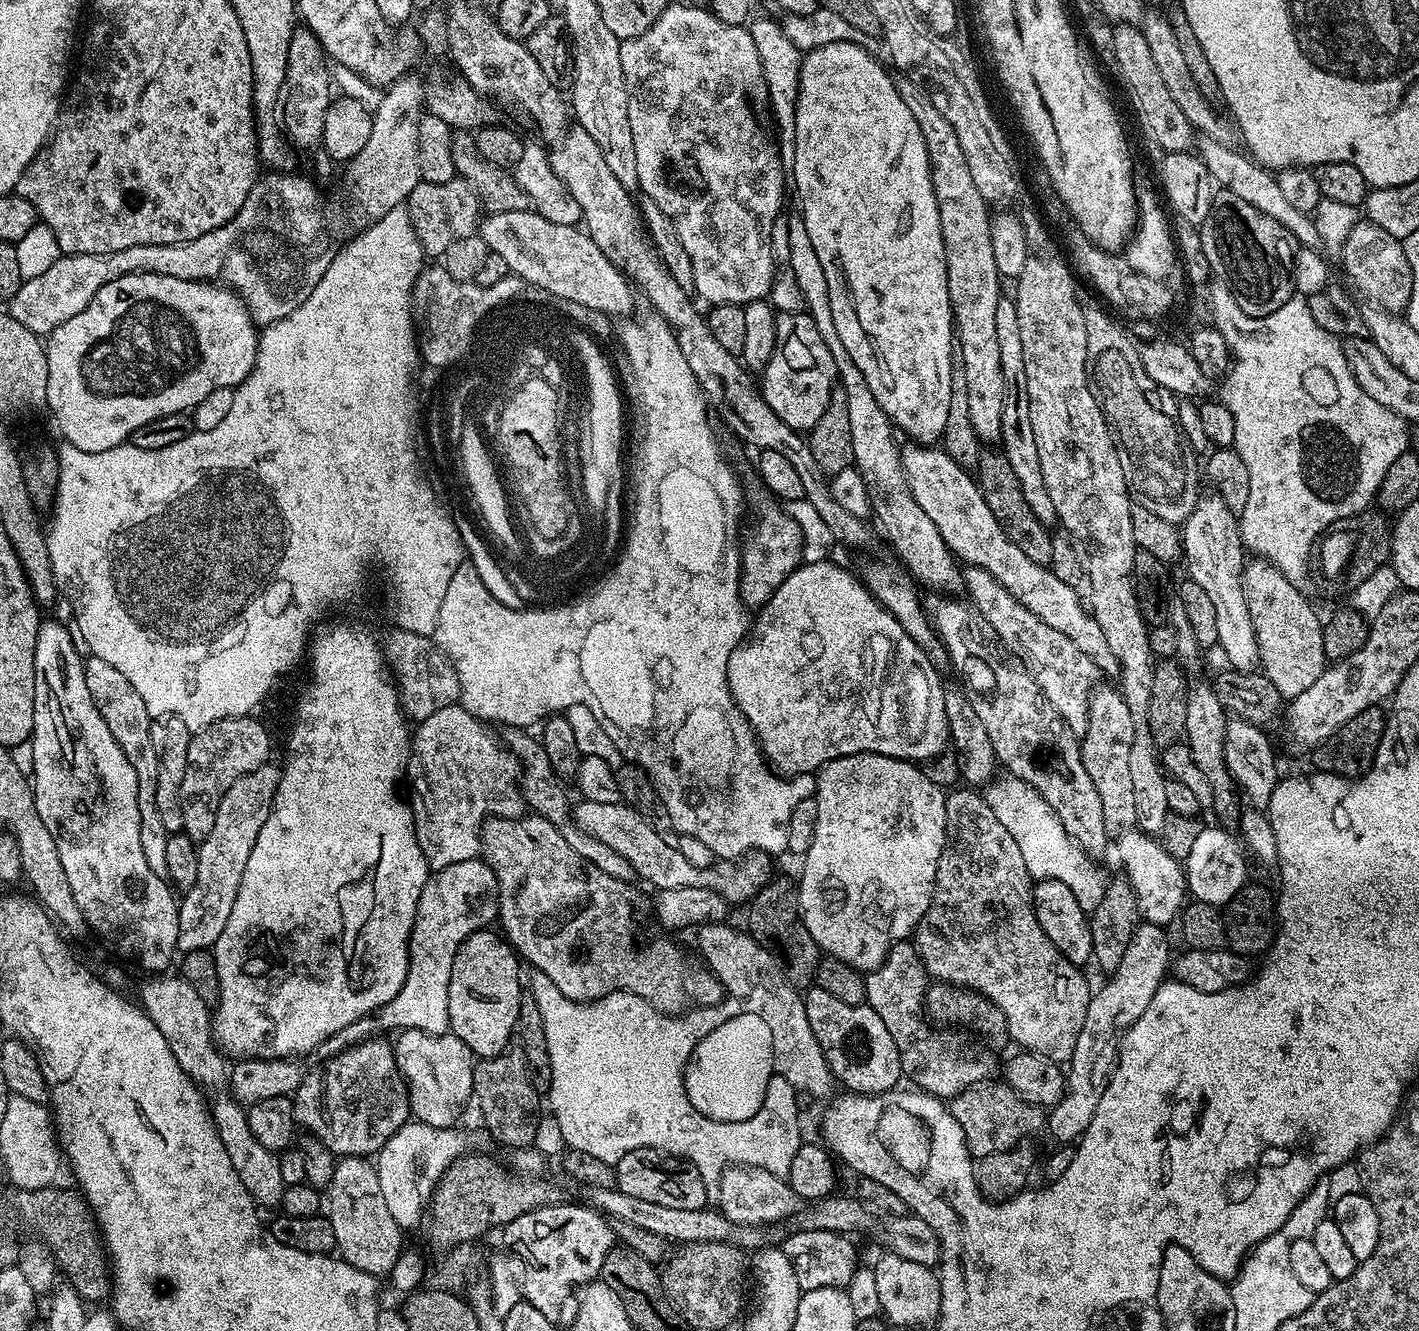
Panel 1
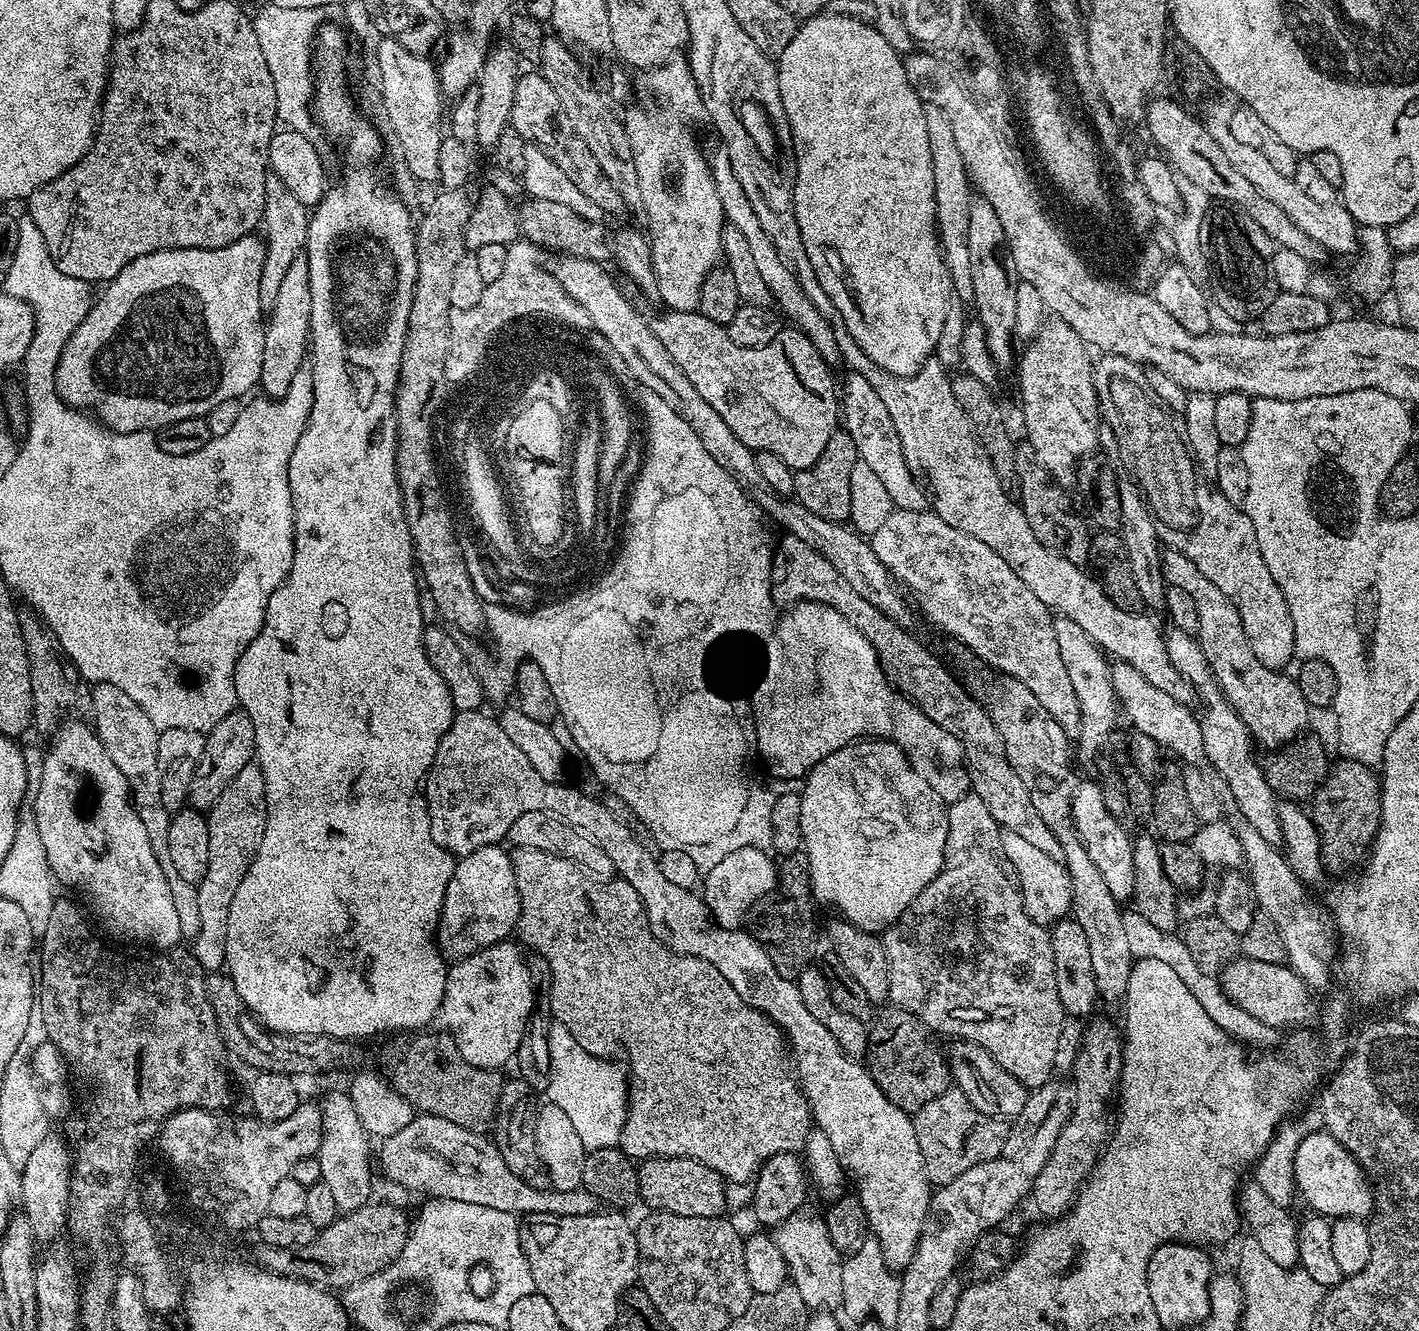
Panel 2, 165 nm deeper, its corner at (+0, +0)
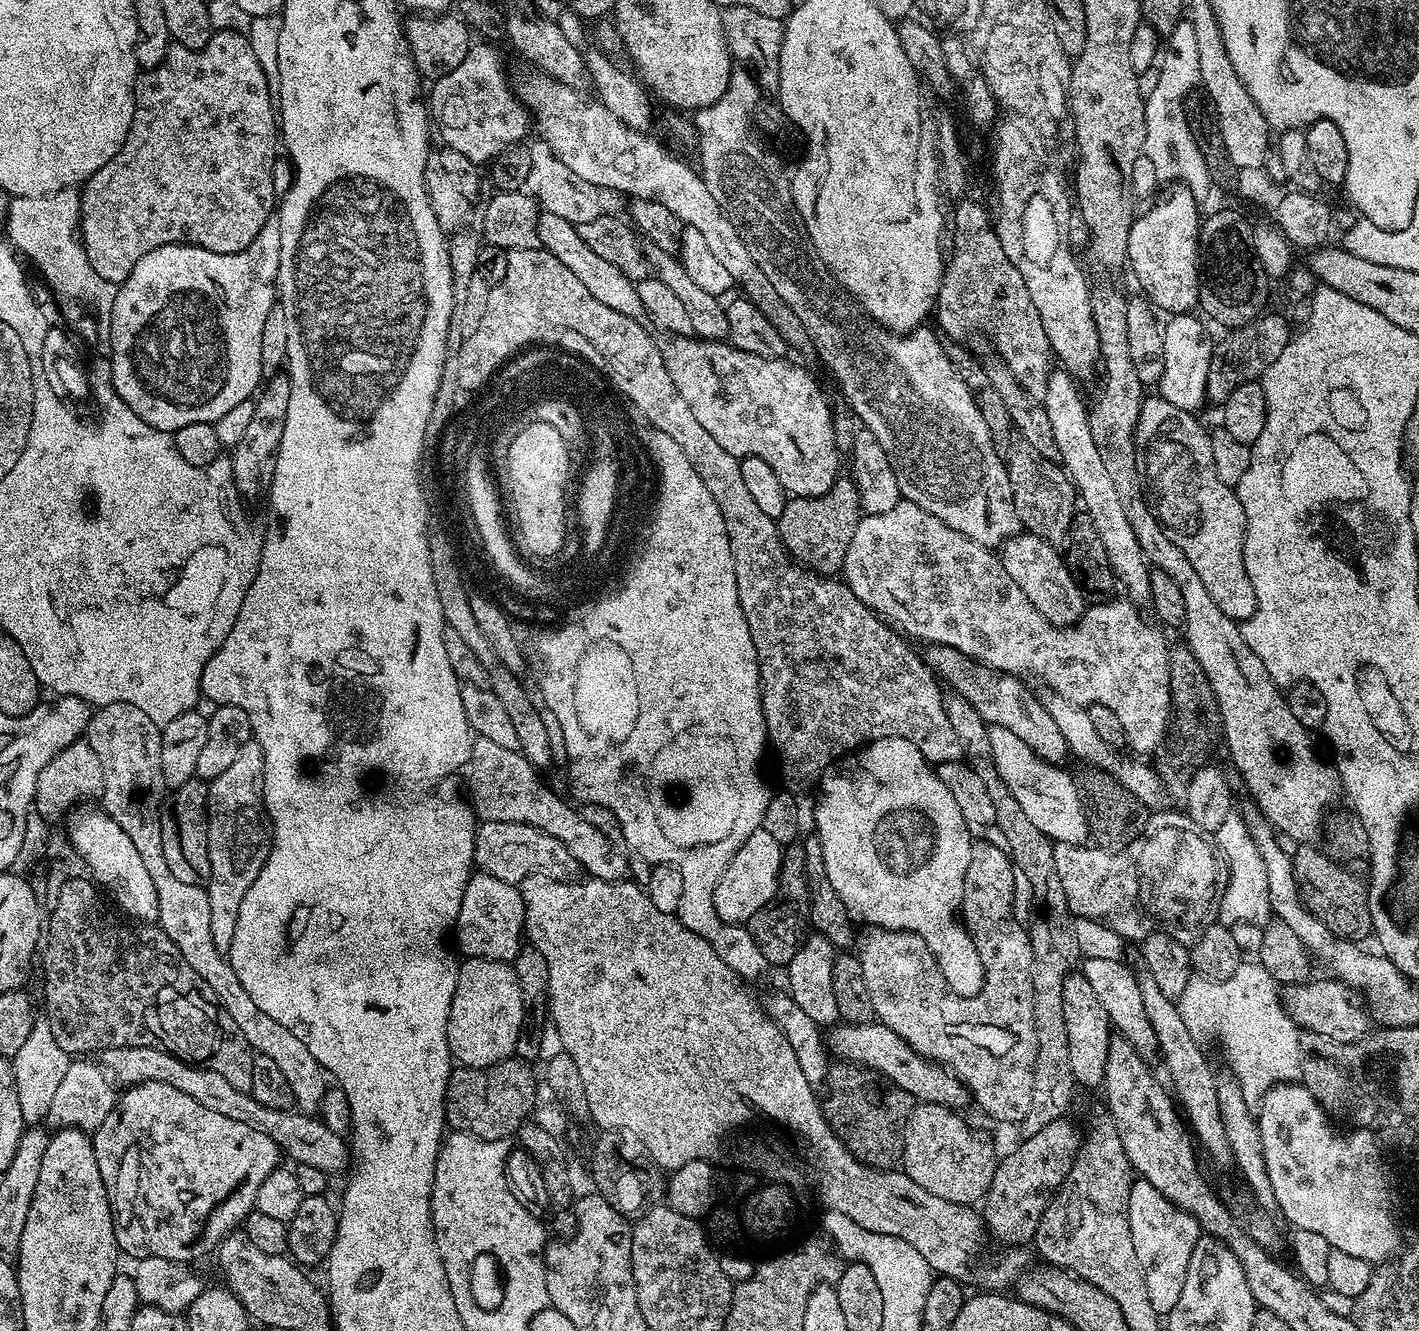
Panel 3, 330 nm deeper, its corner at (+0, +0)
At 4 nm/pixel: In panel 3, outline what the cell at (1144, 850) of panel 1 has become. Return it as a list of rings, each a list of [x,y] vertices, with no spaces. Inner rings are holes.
[[[1046,761],[1036,764],[1036,776],[1028,780],[1028,784],[1020,784],[1024,792],[1016,792],[1014,798],[1018,800],[1018,806],[1042,830],[1042,834],[1053,842],[1066,842],[1067,844],[1089,843],[1088,834],[1088,814],[1085,801],[1080,801],[1082,797],[1078,784],[1072,781],[1072,776],[1068,772],[1063,772],[1063,767],[1055,764],[1050,768],[1044,768]]]

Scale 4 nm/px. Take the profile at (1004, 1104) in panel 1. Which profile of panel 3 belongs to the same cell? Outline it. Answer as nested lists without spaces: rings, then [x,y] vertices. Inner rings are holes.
[[[917,1103],[908,1117],[902,1170],[922,1190],[930,1190],[930,1194],[946,1198],[951,1204],[972,1206],[988,1195],[997,1161],[992,1160],[991,1146],[979,1140],[960,1116],[963,1115],[959,1111],[942,1104]]]

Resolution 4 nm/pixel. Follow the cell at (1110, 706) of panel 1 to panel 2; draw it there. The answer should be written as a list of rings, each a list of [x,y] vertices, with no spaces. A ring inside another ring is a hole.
[[[1057,615],[1053,619],[1054,639],[1058,641],[1058,654],[1062,654],[1062,666],[1066,670],[1066,678],[1070,678],[1070,686],[1074,686],[1074,694],[1078,698],[1078,710],[1080,711],[1080,726],[1078,736],[1080,740],[1080,752],[1078,748],[1078,756],[1084,760],[1088,760],[1097,755],[1098,745],[1101,740],[1109,735],[1108,732],[1116,724],[1116,712],[1118,716],[1118,701],[1116,691],[1112,689],[1112,672],[1106,659],[1105,653],[1093,642],[1090,634],[1086,634],[1086,630],[1082,630],[1082,626],[1078,626],[1078,622],[1074,622],[1070,618]]]

